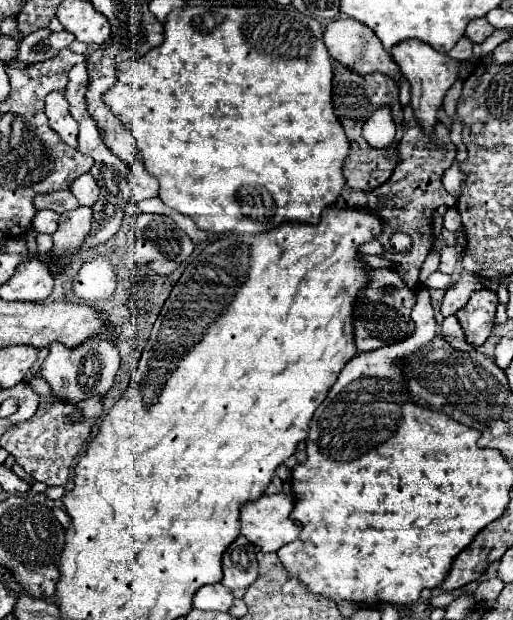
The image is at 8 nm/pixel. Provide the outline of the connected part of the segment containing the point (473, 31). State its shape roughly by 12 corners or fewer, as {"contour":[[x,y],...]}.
{"contour":[[484,17],[466,27],[472,43],[482,43],[492,35],[492,27]]}

